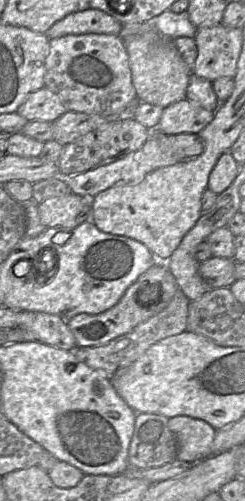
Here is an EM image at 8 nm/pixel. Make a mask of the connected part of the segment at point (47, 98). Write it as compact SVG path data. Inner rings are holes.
M45 86L30 94L19 106L17 114L30 121L53 123L68 110L60 97Z

